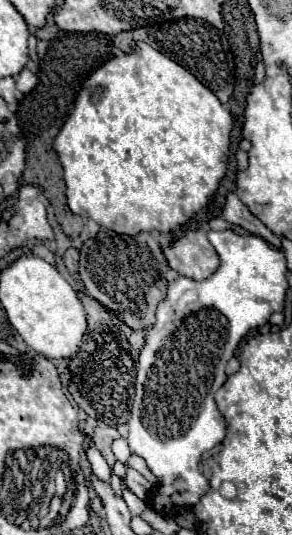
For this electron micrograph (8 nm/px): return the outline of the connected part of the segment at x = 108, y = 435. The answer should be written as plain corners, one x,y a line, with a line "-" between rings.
98,424
94,428
94,434
92,434
92,442
94,446
100,450
100,454
106,458
106,462
112,466
116,462
112,450
110,450
110,444
118,438
118,430
112,428
112,426
106,426
106,424

